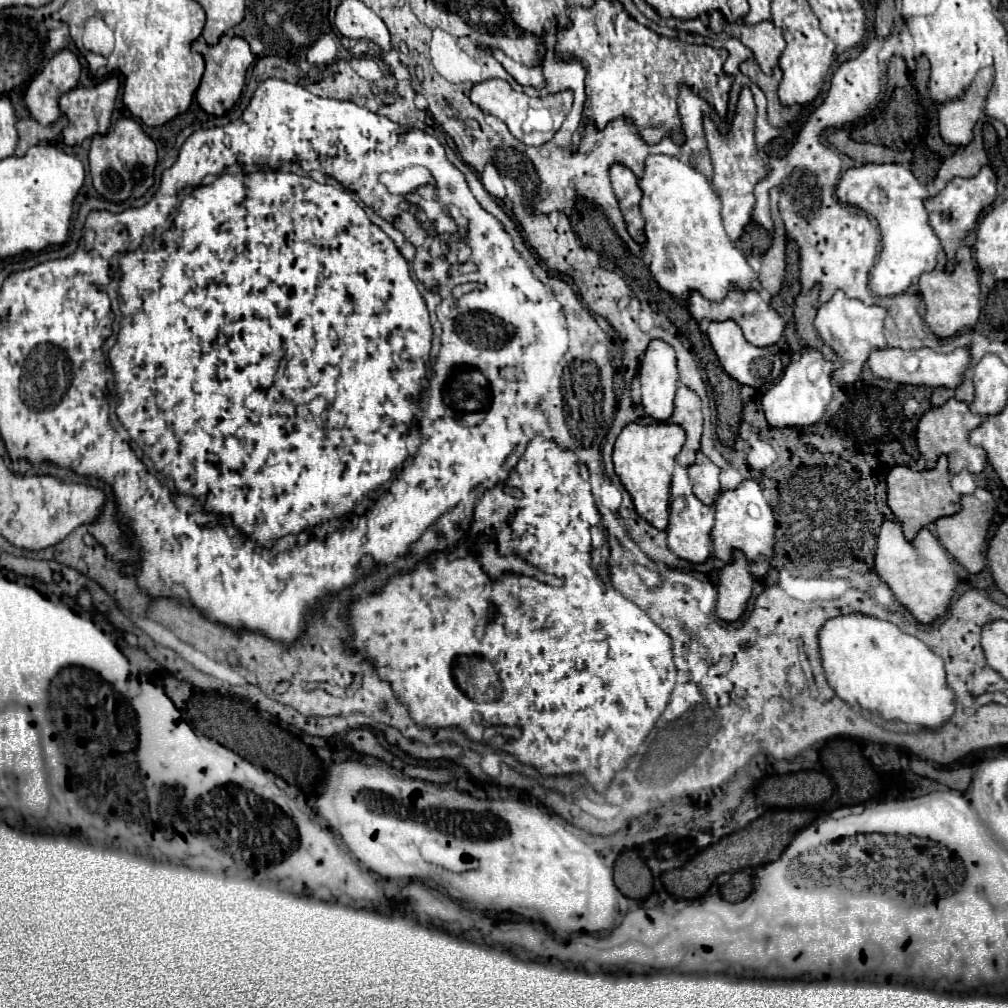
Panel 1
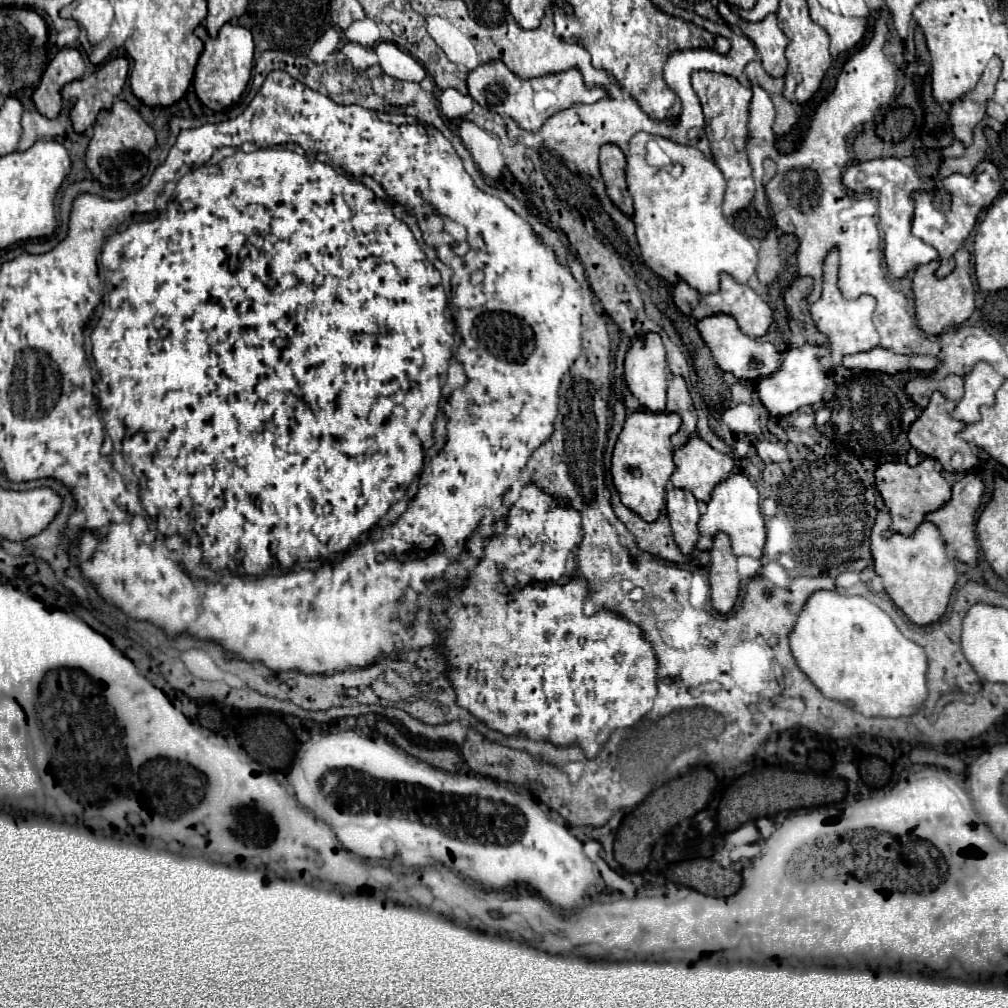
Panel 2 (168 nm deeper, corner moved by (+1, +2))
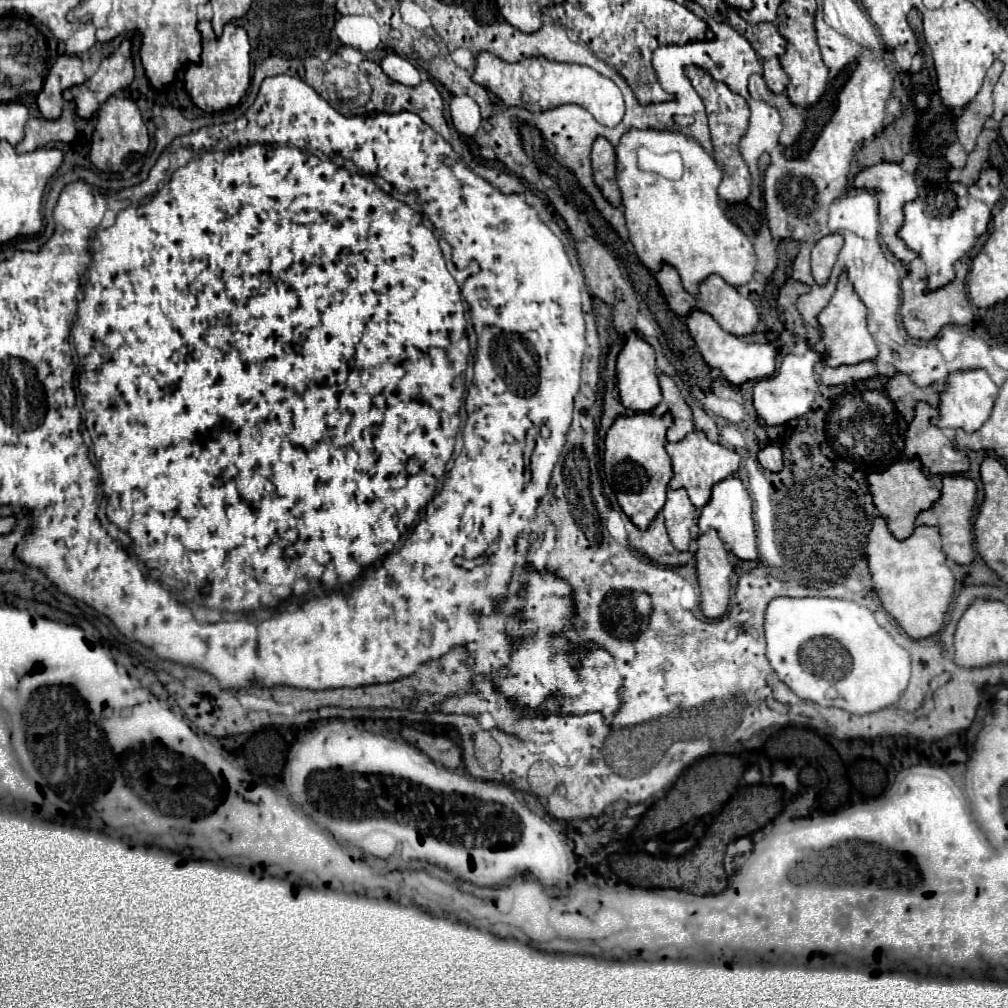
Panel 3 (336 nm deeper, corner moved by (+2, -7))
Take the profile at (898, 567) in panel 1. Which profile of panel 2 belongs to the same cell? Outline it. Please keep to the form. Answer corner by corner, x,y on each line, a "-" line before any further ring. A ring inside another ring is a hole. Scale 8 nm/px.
881,510
871,532
871,554
875,562
875,572
881,576
889,598
907,614
907,618
913,624
919,626
933,624
947,610
951,592
957,582
955,564
949,560
945,544
935,524
931,522
921,524
913,536
905,536
899,532
885,536
889,526
891,516
887,510

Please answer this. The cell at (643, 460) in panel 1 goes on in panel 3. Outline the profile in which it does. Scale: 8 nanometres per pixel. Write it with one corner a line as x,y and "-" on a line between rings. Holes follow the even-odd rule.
636,413
618,417
604,439
604,473
614,489
622,511
638,529
648,529
656,513
666,503
666,489
672,473
672,461
664,449
666,429
672,425
672,415
656,417
652,413

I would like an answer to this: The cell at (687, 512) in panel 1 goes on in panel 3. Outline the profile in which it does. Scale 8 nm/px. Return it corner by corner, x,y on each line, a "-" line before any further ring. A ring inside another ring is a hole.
668,489
668,499
662,509
662,515
670,541
678,551
688,551
688,543
692,541
690,531
694,527
694,513
696,507
690,503
684,489

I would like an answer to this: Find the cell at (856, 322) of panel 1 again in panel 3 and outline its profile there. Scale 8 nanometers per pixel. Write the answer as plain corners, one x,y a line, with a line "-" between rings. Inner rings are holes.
846,273
840,275
840,279
836,283
836,293
832,295
830,303
820,311
818,321
820,321
820,329
824,333
824,347
828,353
824,365
830,365
830,367
854,365
854,363
870,361
876,357
876,353
878,353
876,343
866,329
866,307
854,293
854,287

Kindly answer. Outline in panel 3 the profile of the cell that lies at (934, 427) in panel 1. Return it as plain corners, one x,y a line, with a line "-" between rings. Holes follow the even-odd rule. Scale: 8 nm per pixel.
916,403
916,409
914,409
914,419
912,423
908,425
908,431
906,431
906,457
908,459
920,459
922,467
926,467
930,473
934,475
960,475
964,471
968,471
970,467
970,461
968,461
968,455
964,449
960,449
958,445
954,445
952,439
948,439
948,435
930,425
930,419
936,417
938,411
934,407
930,407
928,403

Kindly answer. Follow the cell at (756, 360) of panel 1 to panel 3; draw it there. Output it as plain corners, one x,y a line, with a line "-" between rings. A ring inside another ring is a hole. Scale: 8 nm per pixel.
694,309
688,319
686,319
688,331
692,339
696,341
696,347
700,353
704,353
704,361
710,367
716,367
722,371
722,375
732,383
732,385
742,385
752,379
764,379
770,377
776,371
776,353
772,345
760,345
760,343
750,343
744,341
742,337
736,337
732,333
726,333
708,313
700,313

